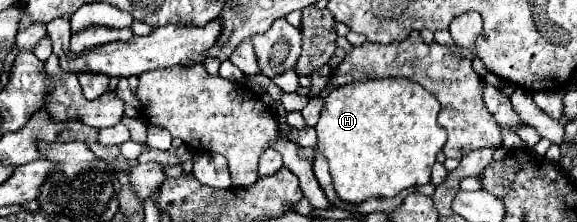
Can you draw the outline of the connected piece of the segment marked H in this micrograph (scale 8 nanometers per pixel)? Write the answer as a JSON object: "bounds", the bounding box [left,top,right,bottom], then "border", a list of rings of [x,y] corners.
{"bounds":[314,77,446,203],"border":[[[406,77],[352,81],[352,85],[330,91],[324,97],[322,115],[314,129],[318,133],[318,149],[330,163],[330,175],[338,197],[348,203],[362,203],[370,197],[394,197],[408,187],[426,185],[436,155],[446,143],[446,131],[436,121],[438,113],[438,99]]]}

